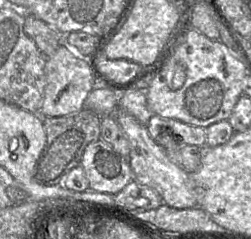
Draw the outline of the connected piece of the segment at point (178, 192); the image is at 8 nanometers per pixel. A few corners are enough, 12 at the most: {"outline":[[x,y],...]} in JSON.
{"outline":[[120,110],[133,180],[164,204],[197,206],[190,174],[168,159],[146,125]]}

